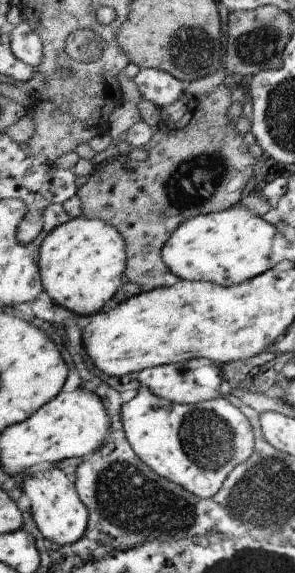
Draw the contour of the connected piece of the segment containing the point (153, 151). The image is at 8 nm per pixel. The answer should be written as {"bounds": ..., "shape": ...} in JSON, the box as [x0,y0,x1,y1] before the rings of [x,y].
{"bounds":[76,81,257,292],"shape":[[[226,81],[223,84],[220,84],[215,91],[208,94],[207,97],[196,102],[196,107],[184,115],[178,122],[168,122],[168,125],[162,121],[154,129],[155,132],[152,135],[152,138],[145,144],[144,149],[149,153],[149,157],[145,161],[134,161],[130,159],[119,159],[115,160],[112,164],[102,167],[96,167],[92,171],[87,179],[87,183],[83,186],[76,189],[76,194],[80,197],[82,201],[82,215],[91,218],[91,219],[100,219],[104,220],[109,224],[113,224],[118,228],[119,231],[123,232],[123,235],[127,236],[127,280],[131,283],[136,283],[139,287],[142,288],[143,292],[148,292],[149,290],[160,288],[165,286],[165,273],[169,271],[169,268],[166,266],[165,261],[162,259],[162,250],[164,249],[168,239],[175,233],[175,230],[185,221],[189,221],[191,218],[194,218],[197,215],[207,214],[209,212],[218,212],[221,210],[229,209],[229,207],[234,206],[239,199],[241,199],[241,191],[243,187],[249,183],[251,175],[253,175],[253,167],[257,163],[257,158],[253,157],[249,153],[249,146],[243,143],[244,135],[237,133],[235,131],[235,125],[229,121],[227,117],[227,111],[231,107],[231,96],[233,95],[234,85],[230,81]]]}

